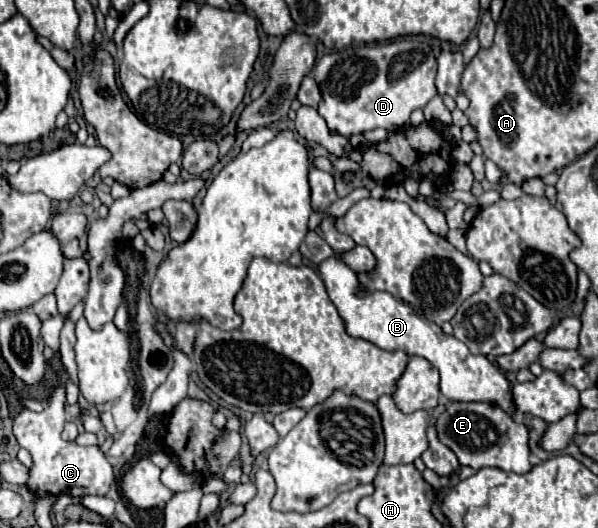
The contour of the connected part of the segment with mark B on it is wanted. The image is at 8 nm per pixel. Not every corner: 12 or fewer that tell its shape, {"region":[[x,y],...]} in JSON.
{"region":[[339,257],[319,265],[345,331],[425,357],[449,401],[513,415],[505,375]]}

